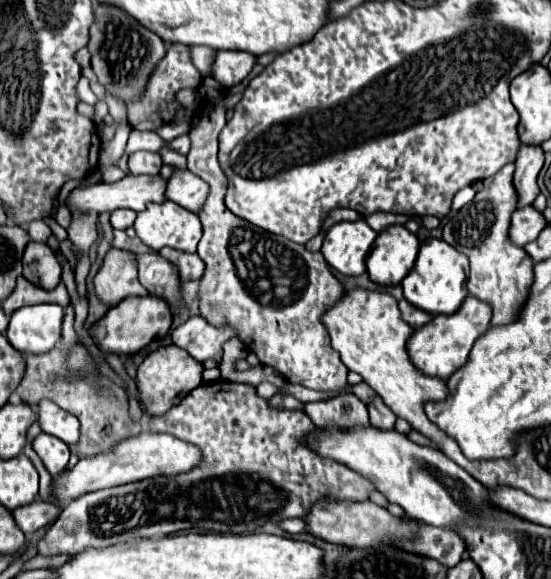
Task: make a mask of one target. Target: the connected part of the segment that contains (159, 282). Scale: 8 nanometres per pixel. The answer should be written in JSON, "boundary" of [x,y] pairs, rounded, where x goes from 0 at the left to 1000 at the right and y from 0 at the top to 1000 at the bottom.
{"boundary":[[[243,437],[247,458],[254,465],[250,482],[254,489],[272,503],[272,509],[301,513],[309,523],[323,527],[327,523],[327,482],[323,468],[312,454],[294,447],[287,437]]]}

